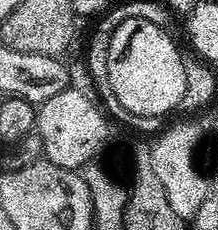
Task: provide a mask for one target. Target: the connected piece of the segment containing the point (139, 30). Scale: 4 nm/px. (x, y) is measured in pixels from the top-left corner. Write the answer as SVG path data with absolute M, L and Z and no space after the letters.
M127 18L111 32L108 53L109 84L113 86L121 107L125 107L125 111L129 111L132 118L163 117L166 113L179 109L181 97L185 92L185 70L182 67L183 53L175 46L171 35L168 30L145 18Z

